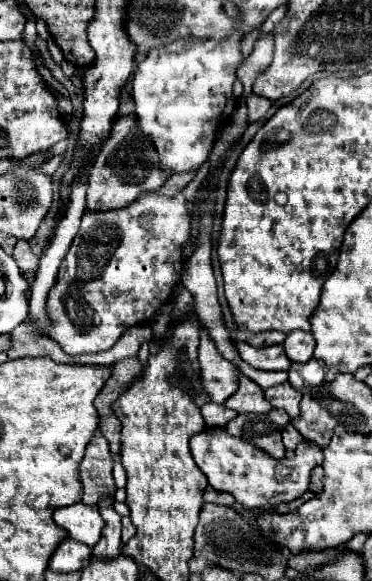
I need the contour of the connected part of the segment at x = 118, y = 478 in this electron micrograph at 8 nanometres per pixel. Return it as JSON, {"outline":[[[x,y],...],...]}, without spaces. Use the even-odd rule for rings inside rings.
{"outline":[[[119,456],[113,458],[115,460],[115,468],[113,468],[113,478],[115,478],[115,486],[117,488],[125,488],[125,482],[127,482],[127,476],[125,476],[125,468],[119,460]]]}

